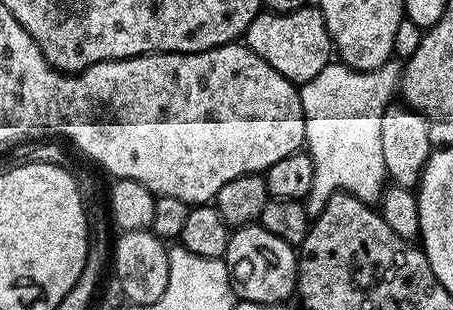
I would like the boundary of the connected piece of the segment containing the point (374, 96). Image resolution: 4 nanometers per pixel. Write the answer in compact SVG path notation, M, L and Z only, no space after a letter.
M395 58L388 60L385 67L368 72L358 72L342 62L332 62L325 65L321 74L317 74L299 88L305 114L305 151L310 156L315 171L311 193L305 201L308 216L319 216L325 202L329 202L334 192L348 192L370 205L374 205L382 197L389 177L385 170L385 154L381 150L381 118L396 99L401 77L403 64Z

